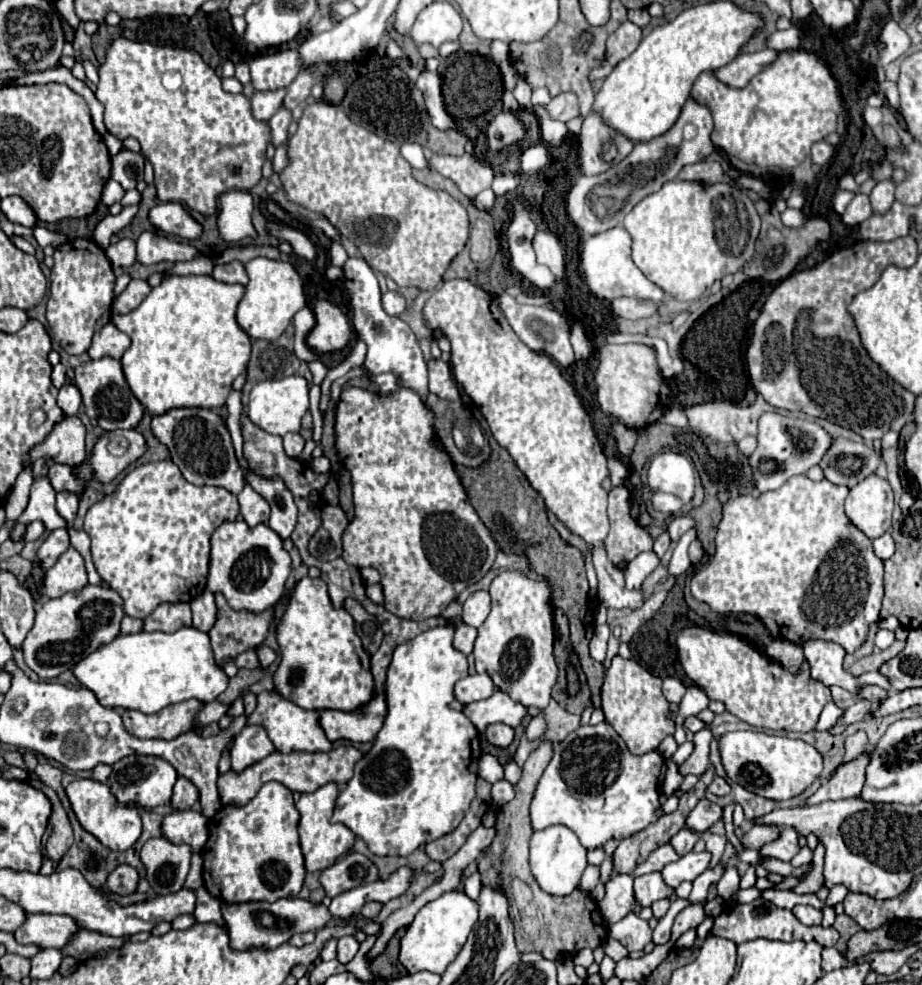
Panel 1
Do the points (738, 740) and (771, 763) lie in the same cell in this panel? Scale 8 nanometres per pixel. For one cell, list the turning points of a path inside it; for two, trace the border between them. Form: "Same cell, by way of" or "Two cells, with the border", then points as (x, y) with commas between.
Same cell, by way of (748, 754)

